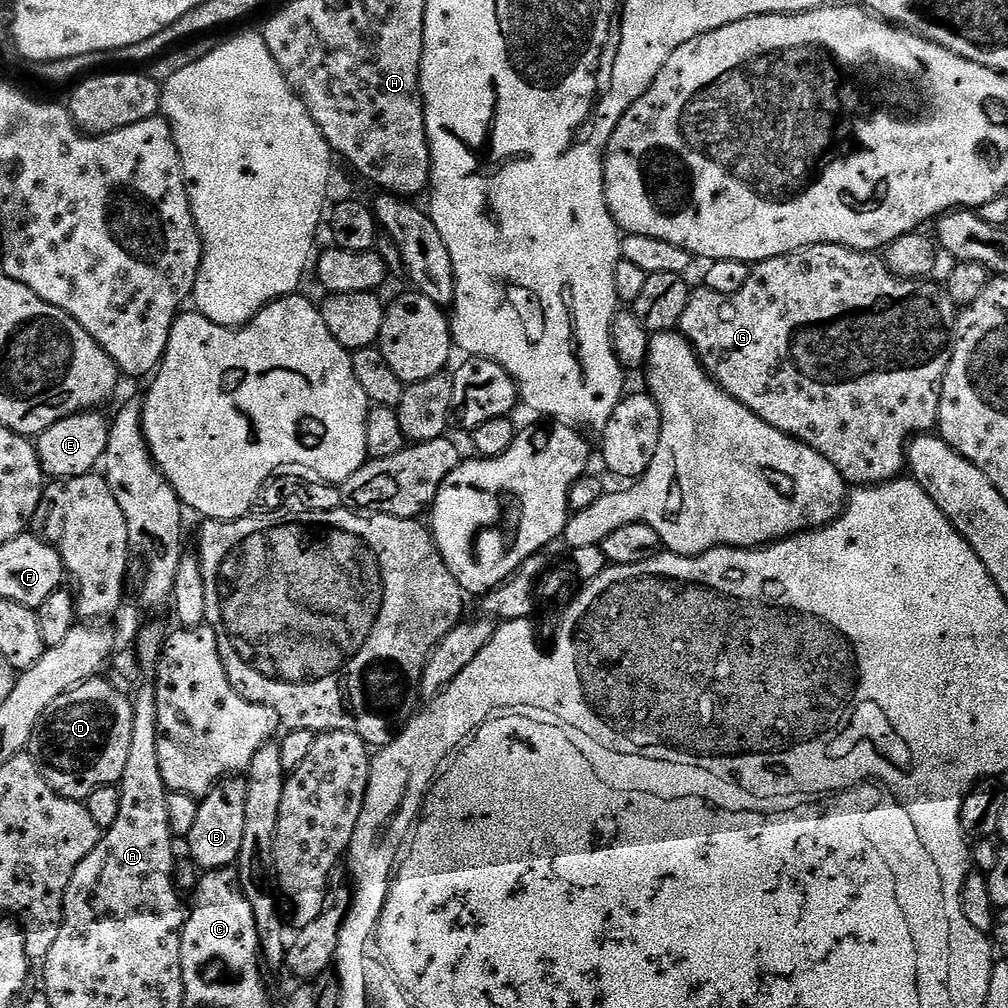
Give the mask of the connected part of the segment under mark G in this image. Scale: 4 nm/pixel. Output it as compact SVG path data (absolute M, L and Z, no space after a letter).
M811 244L808 248L799 248L785 256L775 256L761 260L752 268L746 286L738 294L714 294L714 290L700 286L689 295L686 310L678 331L690 342L696 351L700 364L713 380L728 392L742 406L758 414L770 426L782 430L795 440L801 440L806 446L818 450L845 482L852 486L871 486L886 484L895 480L906 468L906 445L917 434L928 434L937 427L940 419L940 391L944 385L944 375L950 366L954 329L958 309L952 303L948 293L939 283L927 280L900 280L884 265L879 255L871 252L856 252L853 248L843 248L840 244Z

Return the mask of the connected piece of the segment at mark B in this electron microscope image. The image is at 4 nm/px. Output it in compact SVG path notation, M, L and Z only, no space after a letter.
M225 778L219 780L217 784L213 786L212 789L206 793L205 796L198 803L198 822L194 822L194 830L190 830L190 834L186 838L186 844L188 844L188 852L192 855L192 860L194 863L200 867L200 870L211 870L214 868L231 868L237 862L236 859L241 859L242 853L246 848L246 841L244 840L244 833L246 831L246 802L248 801L248 781L244 778Z

